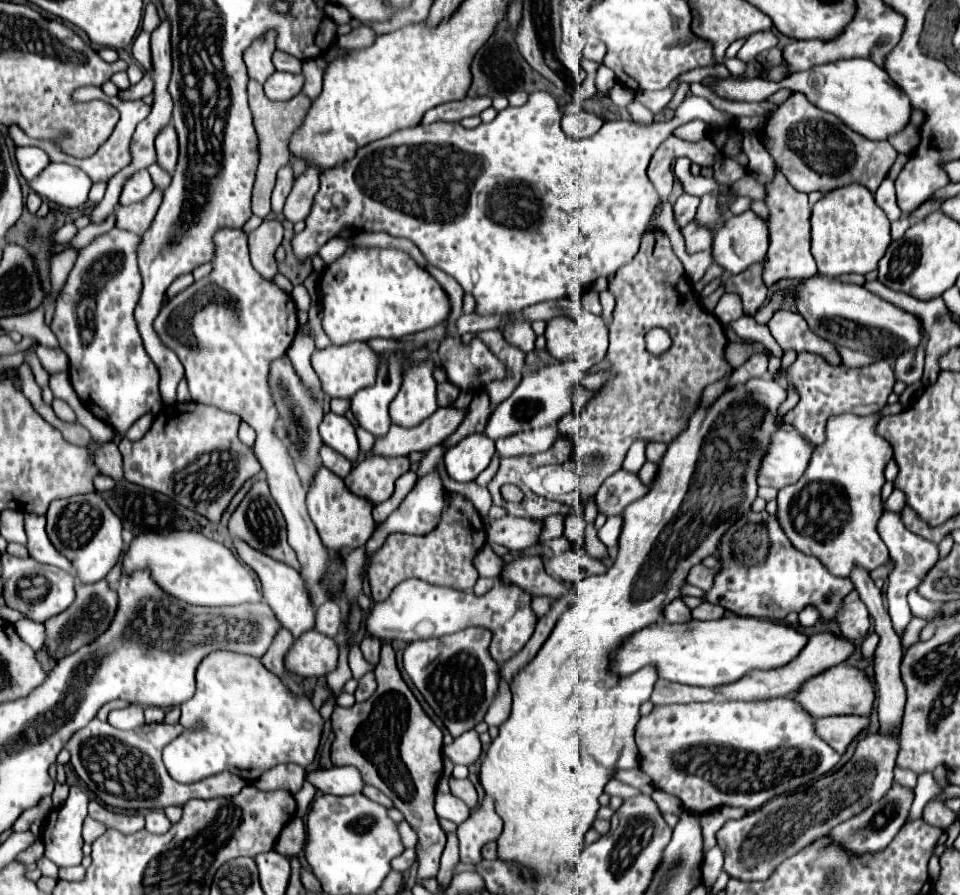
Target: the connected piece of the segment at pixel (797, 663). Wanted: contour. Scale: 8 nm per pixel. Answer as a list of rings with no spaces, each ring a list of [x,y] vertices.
[[[830,630],[816,632],[810,636],[806,648],[802,650],[802,656],[798,656],[798,660],[792,660],[790,664],[786,664],[786,668],[776,668],[774,672],[750,672],[750,676],[746,676],[746,680],[738,680],[738,684],[722,686],[722,694],[728,700],[764,700],[764,698],[784,696],[792,690],[798,690],[810,678],[814,678],[838,664],[844,664],[854,654],[854,650],[856,650],[856,646],[850,640],[840,638]]]

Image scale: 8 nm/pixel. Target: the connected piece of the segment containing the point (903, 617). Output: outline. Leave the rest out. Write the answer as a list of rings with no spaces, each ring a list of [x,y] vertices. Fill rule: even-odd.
[[[886,510],[882,514],[882,520],[878,522],[878,532],[882,536],[882,540],[886,542],[888,550],[890,550],[890,558],[894,560],[894,570],[890,572],[888,580],[888,594],[886,594],[886,600],[888,600],[888,612],[892,616],[892,624],[894,624],[894,630],[898,636],[902,636],[906,632],[906,626],[910,624],[912,620],[912,614],[910,614],[910,606],[906,602],[906,596],[910,590],[916,588],[918,582],[922,582],[922,576],[926,576],[930,564],[934,564],[938,560],[938,544],[936,542],[930,542],[914,532],[910,532],[904,522],[902,522],[902,516],[900,512],[890,512]]]

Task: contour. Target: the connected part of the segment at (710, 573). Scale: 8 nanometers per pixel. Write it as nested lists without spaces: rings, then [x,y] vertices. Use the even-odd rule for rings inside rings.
[[[698,564],[698,566],[694,566],[694,568],[690,570],[688,582],[694,584],[694,586],[698,586],[698,588],[702,588],[702,590],[708,590],[708,588],[714,586],[714,576],[716,576],[716,572],[718,572],[718,570],[714,570],[714,568],[706,568],[706,566]]]

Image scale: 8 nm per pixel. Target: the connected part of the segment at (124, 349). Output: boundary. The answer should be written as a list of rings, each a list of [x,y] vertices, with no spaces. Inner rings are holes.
[[[96,238],[92,244],[82,248],[58,298],[56,314],[50,324],[50,330],[60,342],[60,348],[70,358],[70,382],[78,398],[96,418],[110,424],[118,436],[124,436],[140,416],[158,414],[164,408],[158,390],[158,368],[146,354],[142,336],[134,320],[138,288],[142,288],[134,248],[136,244],[128,244],[128,250],[110,250],[110,238]]]

